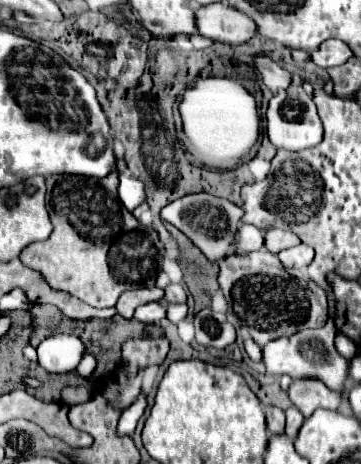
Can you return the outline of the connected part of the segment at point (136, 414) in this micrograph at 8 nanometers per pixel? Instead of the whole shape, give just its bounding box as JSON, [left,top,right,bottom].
[119,394,147,434]

